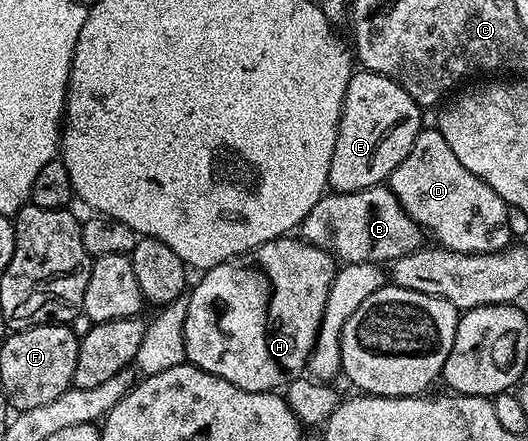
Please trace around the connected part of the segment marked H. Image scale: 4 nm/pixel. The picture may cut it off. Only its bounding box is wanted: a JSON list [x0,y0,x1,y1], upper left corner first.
[184,237,334,391]

